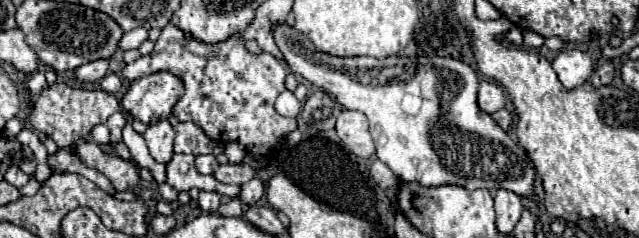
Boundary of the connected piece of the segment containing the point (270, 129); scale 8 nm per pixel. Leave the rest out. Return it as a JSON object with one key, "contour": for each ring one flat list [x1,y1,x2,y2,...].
{"contour":[[168,24,152,54,126,64,122,76,134,82,160,70,174,72,184,82,184,96,178,100,174,116,180,122,196,122,214,142,236,140,252,156,268,156,286,134,296,130,296,118,280,116,274,110,274,100,284,90,286,68,272,54,250,54,240,34,218,44,204,44,188,40,182,30]]}

